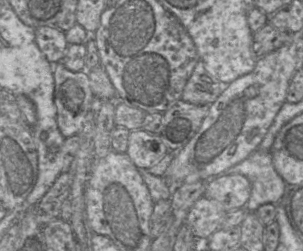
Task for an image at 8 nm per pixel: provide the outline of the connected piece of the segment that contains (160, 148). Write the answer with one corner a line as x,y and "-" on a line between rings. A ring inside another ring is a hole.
143,129
130,132
126,155
138,170
148,170
167,153
169,150
161,135
150,134

